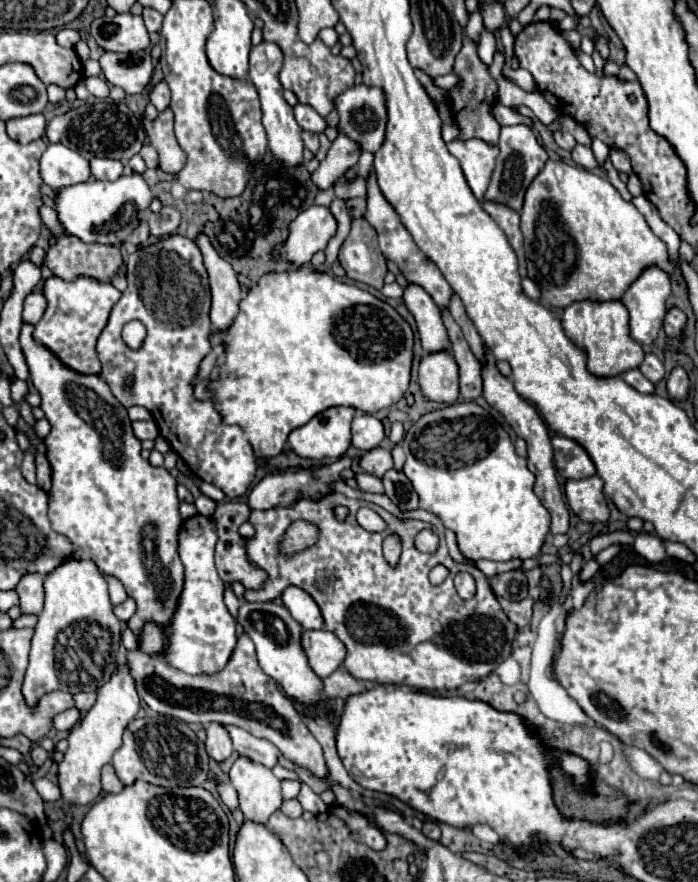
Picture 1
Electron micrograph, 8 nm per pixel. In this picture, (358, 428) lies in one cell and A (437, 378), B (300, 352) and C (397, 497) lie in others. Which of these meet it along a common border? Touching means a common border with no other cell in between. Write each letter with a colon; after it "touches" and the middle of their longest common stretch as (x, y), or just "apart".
A: apart
B: touches (366, 413)
C: apart

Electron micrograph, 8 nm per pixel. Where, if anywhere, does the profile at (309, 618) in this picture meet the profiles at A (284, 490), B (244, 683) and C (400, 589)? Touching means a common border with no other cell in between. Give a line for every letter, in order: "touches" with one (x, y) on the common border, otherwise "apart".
A: apart
B: apart
C: touches (311, 596)

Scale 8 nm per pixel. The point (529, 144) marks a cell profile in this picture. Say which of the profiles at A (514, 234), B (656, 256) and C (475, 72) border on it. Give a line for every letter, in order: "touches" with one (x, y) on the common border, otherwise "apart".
A: touches (503, 203)
B: touches (531, 183)
C: touches (499, 136)

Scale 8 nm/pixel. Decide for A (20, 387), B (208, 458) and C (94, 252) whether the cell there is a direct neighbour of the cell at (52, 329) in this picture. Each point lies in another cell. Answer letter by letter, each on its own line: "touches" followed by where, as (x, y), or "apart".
A: apart
B: touches (100, 334)
C: touches (79, 277)

